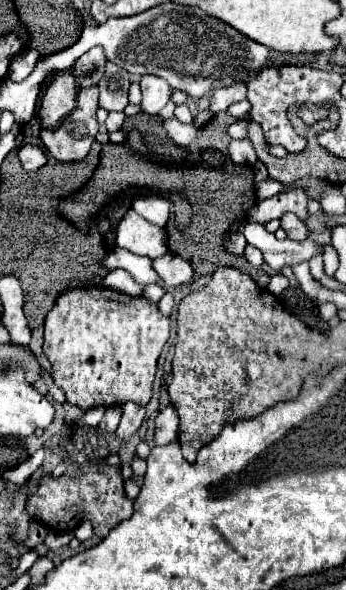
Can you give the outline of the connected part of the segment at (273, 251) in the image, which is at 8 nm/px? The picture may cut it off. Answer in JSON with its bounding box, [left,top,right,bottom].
[243,222,323,270]

